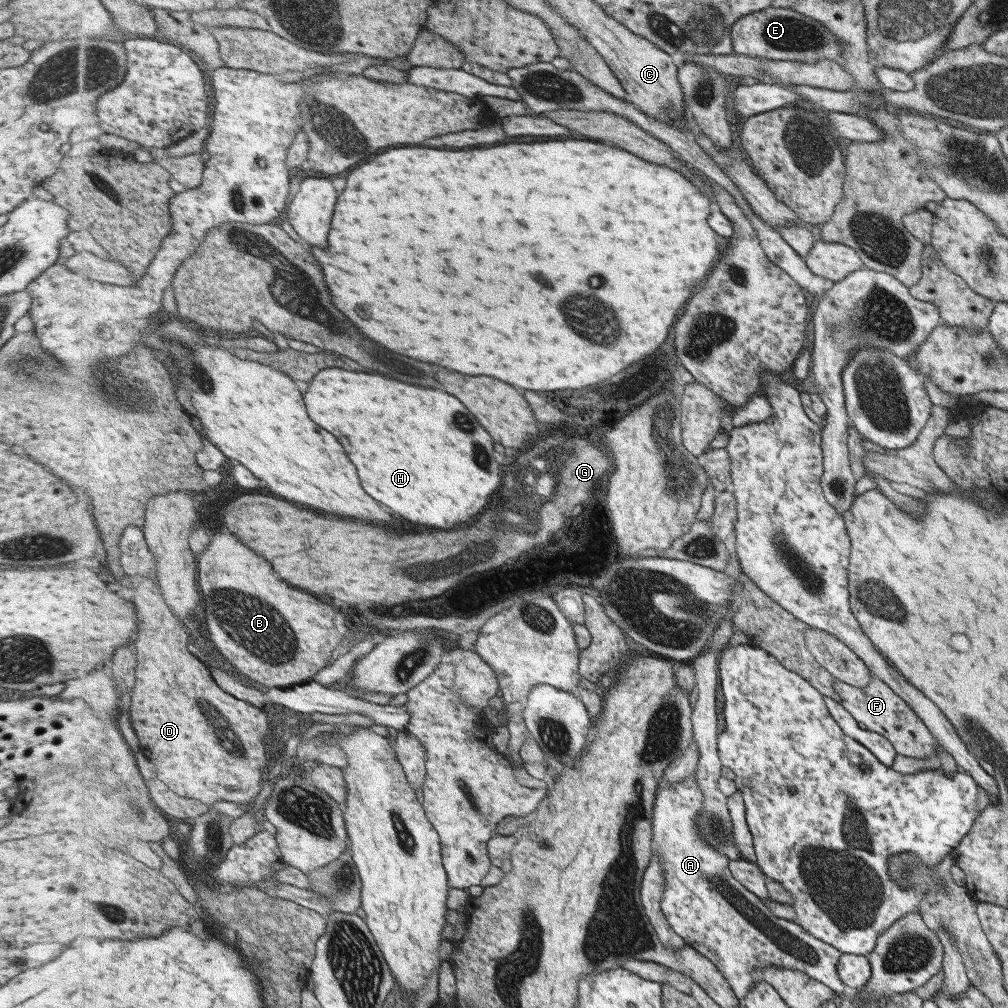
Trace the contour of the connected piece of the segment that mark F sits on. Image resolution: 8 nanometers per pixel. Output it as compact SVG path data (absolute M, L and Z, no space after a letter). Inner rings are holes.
M869 674L869 685L864 688L857 688L845 685L840 681L833 683L835 692L839 695L840 705L849 712L859 726L881 736L884 736L895 749L896 754L918 759L935 756L935 737L928 731L928 727L923 721L909 709L907 702L899 698L884 682L881 682L873 674Z

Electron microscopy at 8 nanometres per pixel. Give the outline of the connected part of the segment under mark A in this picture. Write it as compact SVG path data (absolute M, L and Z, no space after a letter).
M695 773L678 784L671 785L662 782L656 796L653 808L653 842L654 856L660 856L662 867L666 872L666 891L662 900L662 908L669 924L680 934L685 944L691 945L712 960L717 968L724 973L731 988L741 1000L754 988L756 980L762 980L762 968L766 966L780 966L789 970L797 970L821 981L838 995L847 993L843 981L836 971L839 966L841 952L833 945L819 940L809 934L801 925L773 916L767 904L733 876L730 869L730 858L713 848L701 835L698 828L700 812L704 807L705 795L699 786Z

